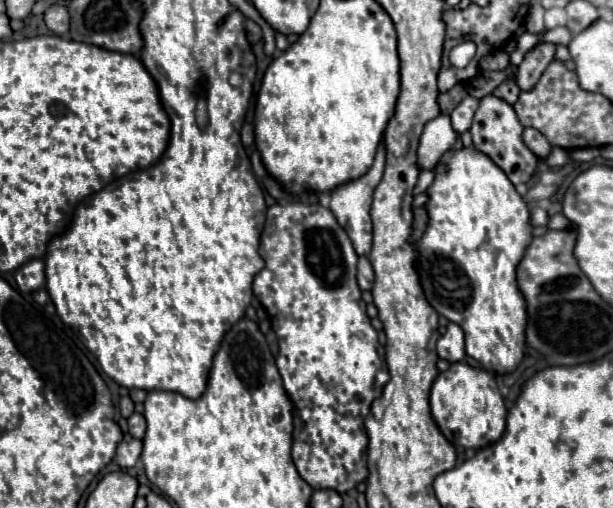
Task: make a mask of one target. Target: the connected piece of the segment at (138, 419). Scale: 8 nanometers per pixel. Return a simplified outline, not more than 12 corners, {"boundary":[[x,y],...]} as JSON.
{"boundary":[[135,412],[129,416],[129,434],[145,436],[145,418]]}

